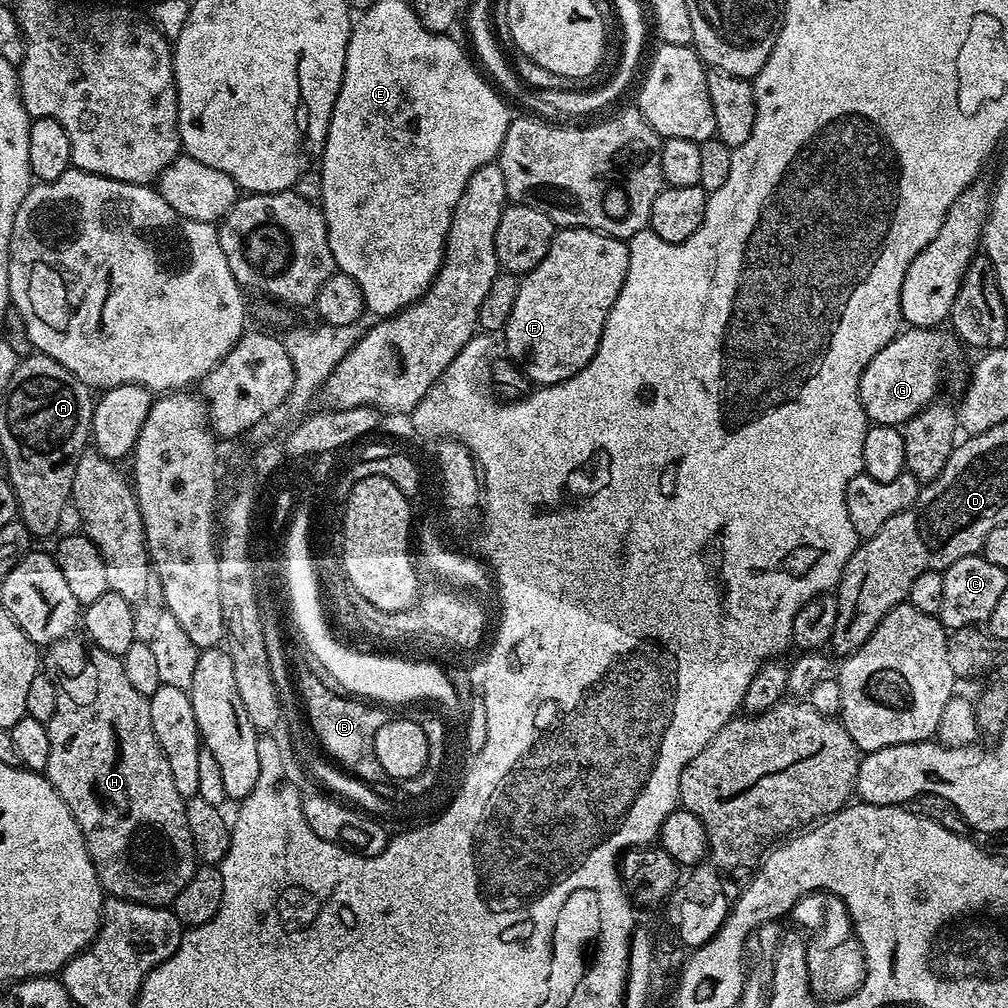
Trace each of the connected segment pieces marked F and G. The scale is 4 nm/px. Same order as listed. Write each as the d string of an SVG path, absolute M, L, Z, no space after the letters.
M591 228L557 231L546 258L542 258L534 271L519 281L517 301L514 302L508 323L502 331L504 344L513 356L511 359L527 379L529 376L533 380L533 385L547 386L562 382L578 374L578 370L592 361L600 345L606 318L626 282L627 269L628 246L625 241L617 240L615 236L605 236Z
M905 327L864 368L860 375L860 401L872 424L903 426L937 399L936 391L944 380L944 367L960 356L962 344L943 327Z

